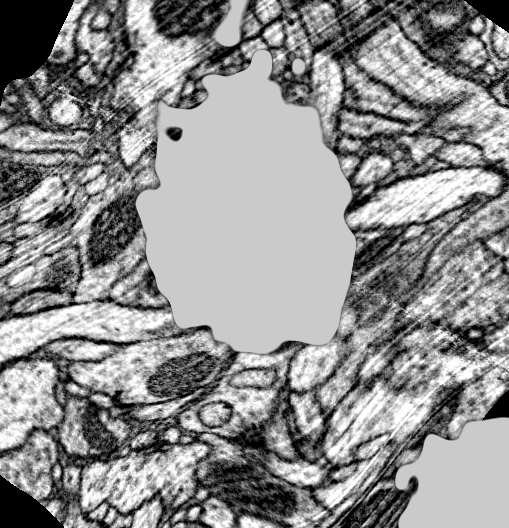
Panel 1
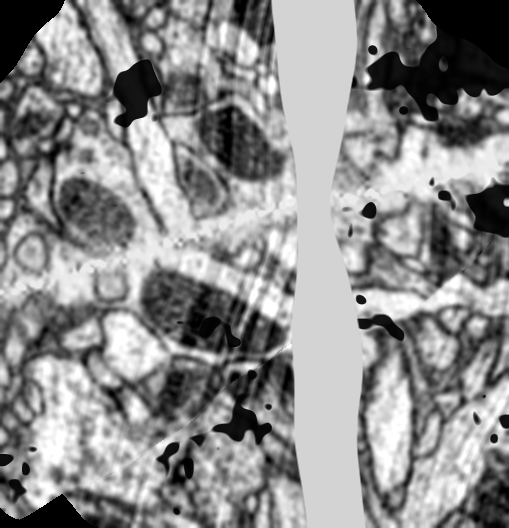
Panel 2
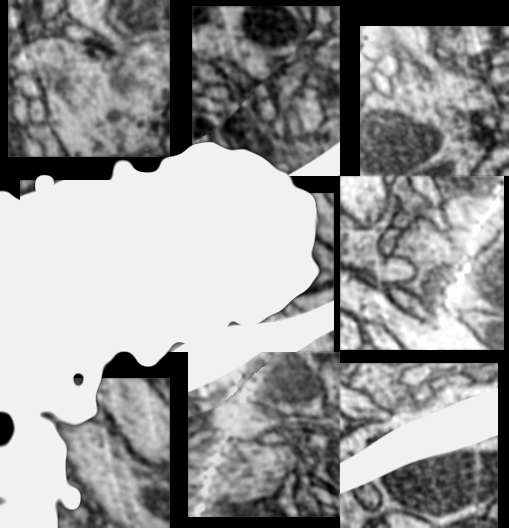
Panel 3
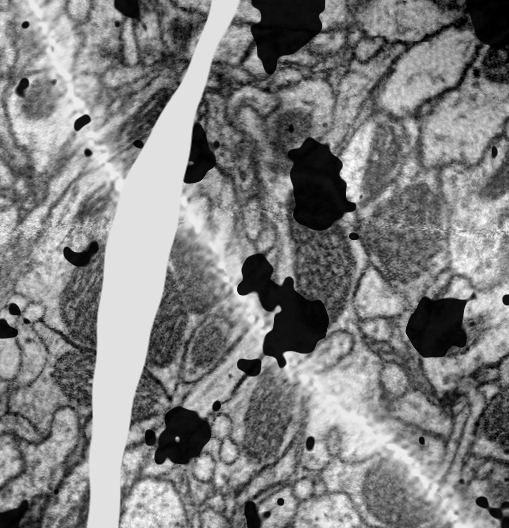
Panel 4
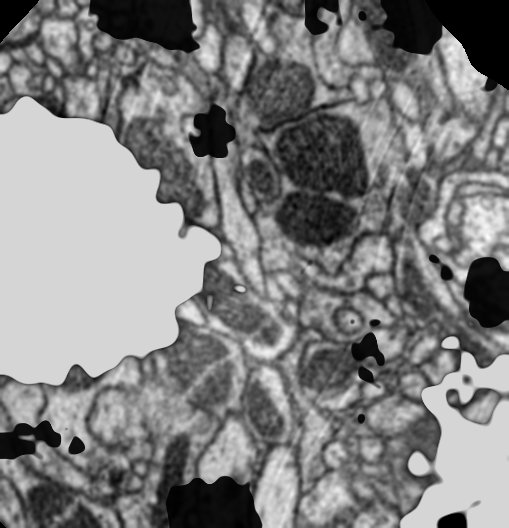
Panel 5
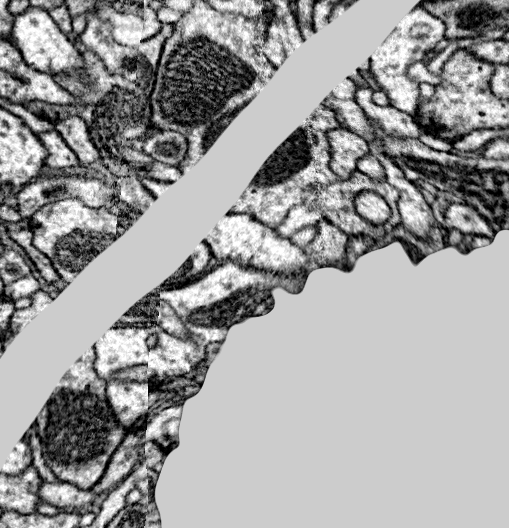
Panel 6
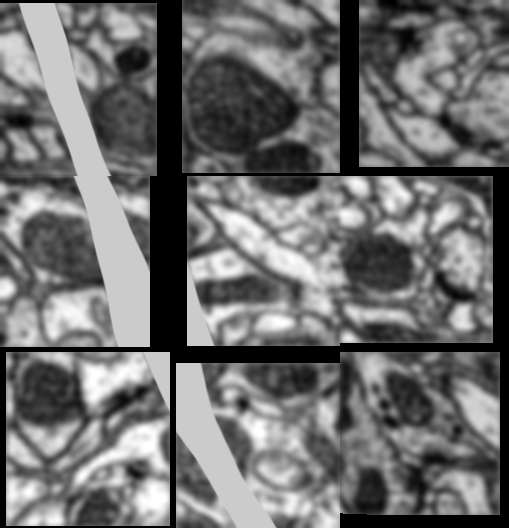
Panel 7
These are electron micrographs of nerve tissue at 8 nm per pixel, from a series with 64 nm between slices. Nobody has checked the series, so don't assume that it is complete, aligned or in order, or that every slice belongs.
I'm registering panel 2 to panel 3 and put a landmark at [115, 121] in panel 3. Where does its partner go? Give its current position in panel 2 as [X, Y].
[88, 465]

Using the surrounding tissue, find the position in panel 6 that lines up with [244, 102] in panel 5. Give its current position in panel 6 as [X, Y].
[110, 159]

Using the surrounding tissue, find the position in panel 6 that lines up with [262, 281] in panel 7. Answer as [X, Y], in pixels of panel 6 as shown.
[250, 299]

